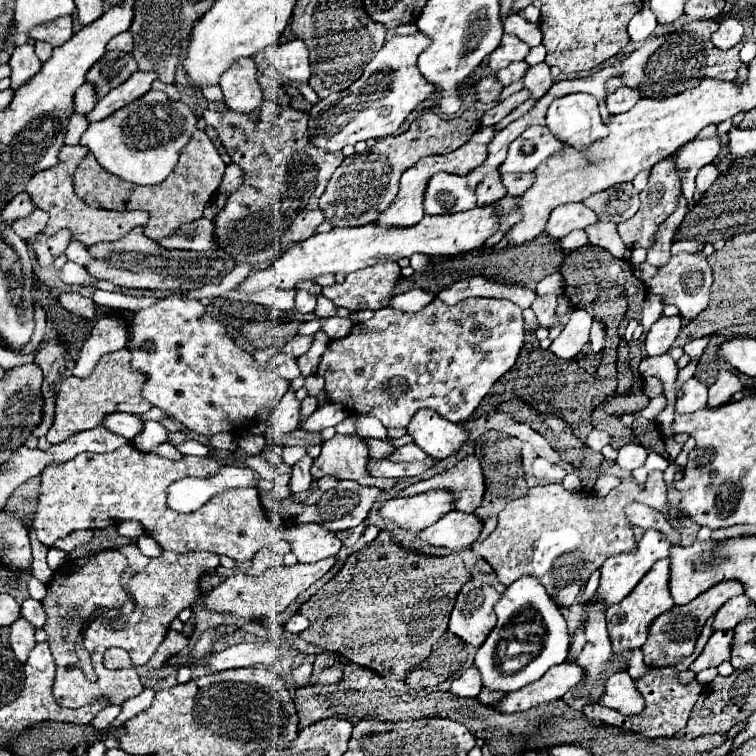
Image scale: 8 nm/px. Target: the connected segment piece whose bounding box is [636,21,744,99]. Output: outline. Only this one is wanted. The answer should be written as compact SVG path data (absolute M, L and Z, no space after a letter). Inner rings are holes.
M688 21L684 25L674 25L672 35L666 39L666 43L662 43L662 47L648 59L648 63L644 67L644 79L636 87L642 93L642 97L664 99L670 95L678 95L686 89L696 87L700 83L698 79L706 79L706 77L716 77L716 79L724 79L724 81L736 79L738 69L742 65L742 61L738 57L742 45L744 45L742 41L728 51L720 51L712 43L696 43L698 39L706 41L708 33L712 33L714 29L716 27L712 27L708 21Z

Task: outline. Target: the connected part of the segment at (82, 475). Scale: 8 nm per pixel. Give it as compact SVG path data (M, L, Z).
M132 445L102 455L80 453L66 463L42 471L34 531L44 545L52 547L54 541L78 529L104 529L126 519L136 519L164 551L210 551L228 555L236 563L250 561L260 549L270 547L270 521L264 513L258 489L224 491L188 515L176 513L166 505L166 489L170 483L184 477L208 477L208 471L216 471L218 467L220 463L212 457L170 461L154 453L140 453Z

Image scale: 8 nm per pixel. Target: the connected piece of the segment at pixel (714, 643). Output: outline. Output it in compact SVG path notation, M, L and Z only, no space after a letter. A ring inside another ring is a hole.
M716 631L710 641L706 643L704 651L700 653L700 657L690 665L690 669L694 673L708 669L708 667L718 667L722 661L730 661L730 647L732 647L732 639L734 639L734 631Z

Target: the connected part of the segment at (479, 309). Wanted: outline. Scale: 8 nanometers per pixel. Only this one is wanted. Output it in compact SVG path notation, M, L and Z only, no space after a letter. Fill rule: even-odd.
M472 297L450 307L440 299L434 299L418 313L384 307L378 309L372 319L356 323L348 337L328 343L318 375L324 377L332 403L344 405L350 413L372 415L380 419L386 429L406 427L414 413L422 407L434 409L452 423L462 423L476 411L490 387L512 369L522 343L524 319L518 305L510 301Z

